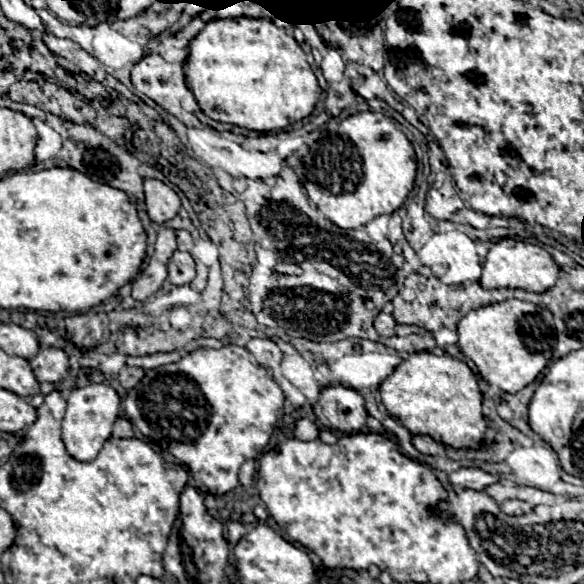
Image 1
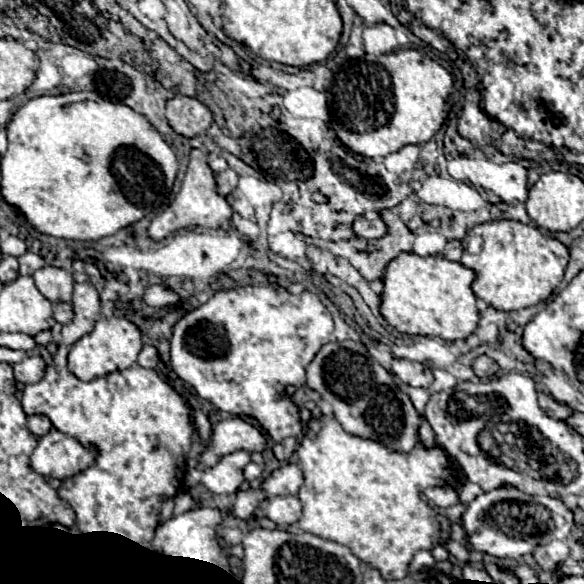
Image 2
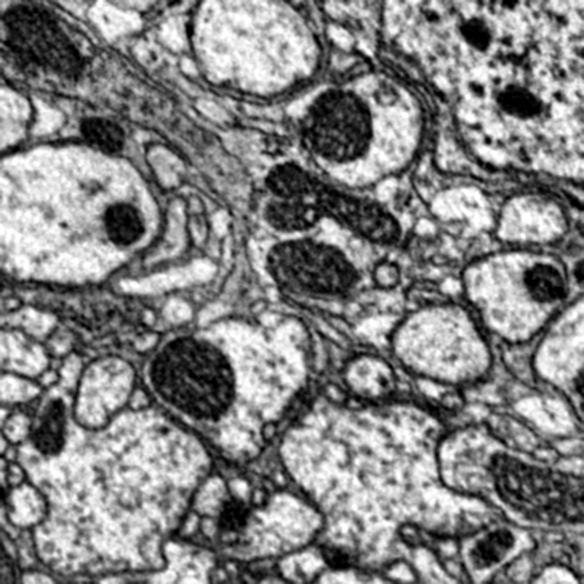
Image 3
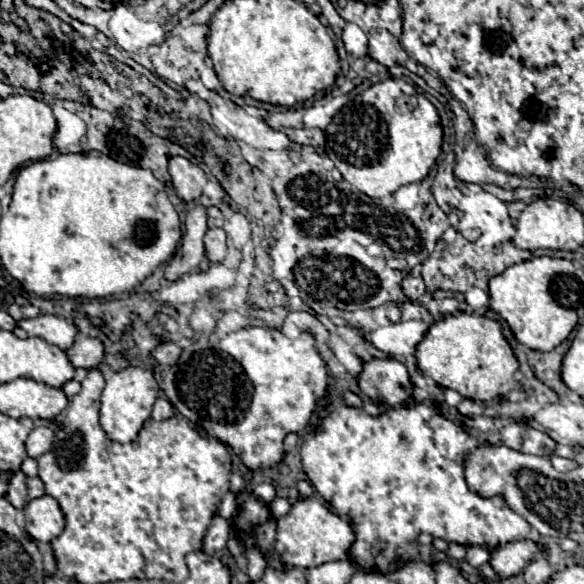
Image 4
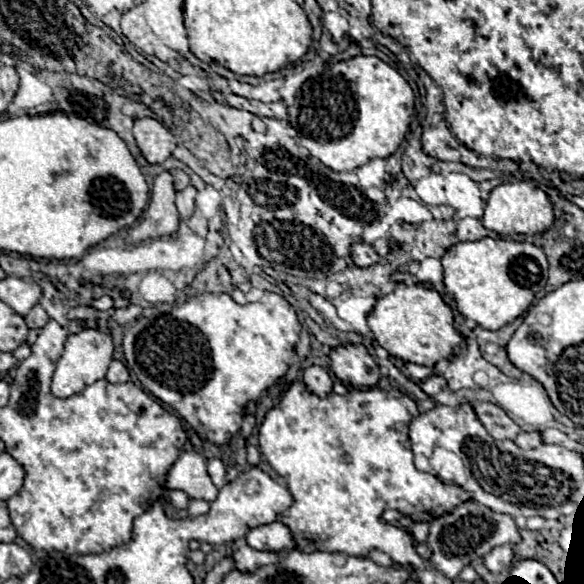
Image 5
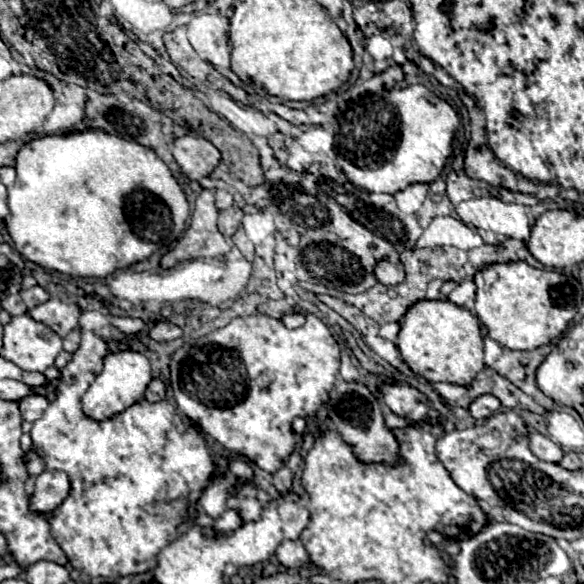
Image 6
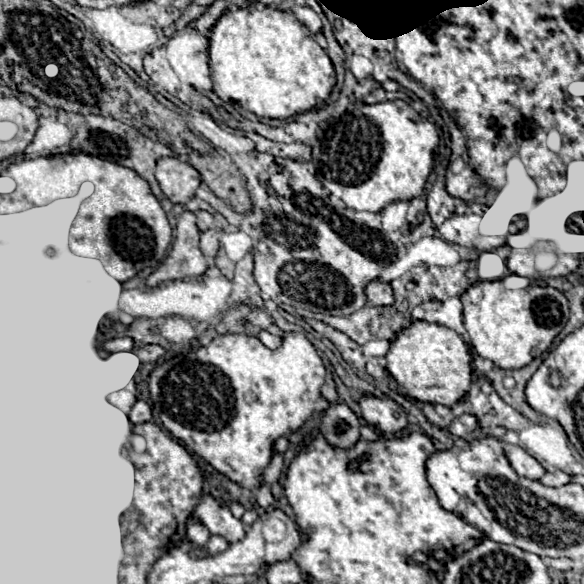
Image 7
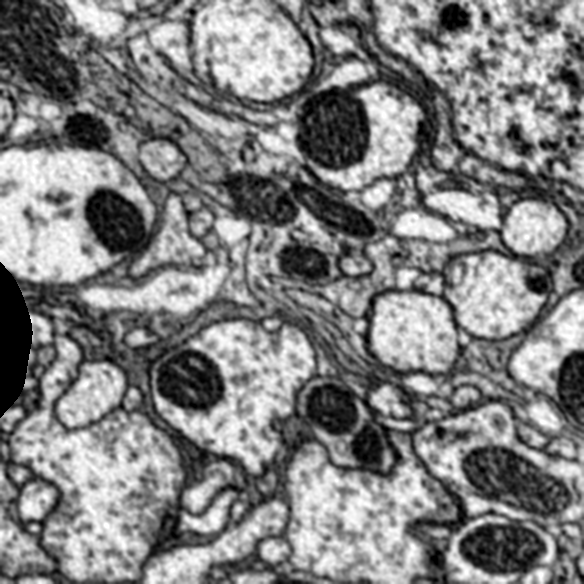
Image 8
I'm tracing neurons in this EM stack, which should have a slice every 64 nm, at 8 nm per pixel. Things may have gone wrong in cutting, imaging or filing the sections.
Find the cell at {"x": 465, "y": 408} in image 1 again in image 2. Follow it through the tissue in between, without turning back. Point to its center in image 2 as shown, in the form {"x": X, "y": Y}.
{"x": 429, "y": 295}

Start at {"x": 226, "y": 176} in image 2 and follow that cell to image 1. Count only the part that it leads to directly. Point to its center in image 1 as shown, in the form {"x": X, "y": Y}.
{"x": 181, "y": 269}

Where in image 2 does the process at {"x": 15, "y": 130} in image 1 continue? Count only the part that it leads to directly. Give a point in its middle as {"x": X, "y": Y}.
{"x": 0, "y": 72}

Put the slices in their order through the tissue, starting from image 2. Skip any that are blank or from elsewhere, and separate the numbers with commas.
2, 8, 6, 7, 5, 3, 4, 1

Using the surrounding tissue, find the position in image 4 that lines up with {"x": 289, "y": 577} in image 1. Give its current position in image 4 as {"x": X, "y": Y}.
{"x": 340, "y": 549}

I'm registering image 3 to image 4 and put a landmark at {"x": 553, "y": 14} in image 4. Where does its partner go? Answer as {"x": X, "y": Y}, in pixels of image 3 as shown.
{"x": 535, "y": 6}

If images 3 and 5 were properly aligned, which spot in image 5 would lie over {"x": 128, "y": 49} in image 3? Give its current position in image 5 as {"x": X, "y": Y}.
{"x": 120, "y": 23}

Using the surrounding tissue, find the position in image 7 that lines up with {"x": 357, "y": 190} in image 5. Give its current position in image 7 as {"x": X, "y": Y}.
{"x": 381, "y": 231}

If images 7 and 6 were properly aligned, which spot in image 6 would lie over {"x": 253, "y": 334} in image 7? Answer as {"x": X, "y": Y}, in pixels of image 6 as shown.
{"x": 271, "y": 314}

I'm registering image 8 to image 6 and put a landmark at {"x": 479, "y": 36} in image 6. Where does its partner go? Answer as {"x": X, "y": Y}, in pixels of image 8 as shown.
{"x": 441, "y": 28}

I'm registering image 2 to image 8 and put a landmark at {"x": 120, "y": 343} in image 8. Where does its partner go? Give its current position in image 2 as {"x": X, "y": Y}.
{"x": 140, "y": 300}

